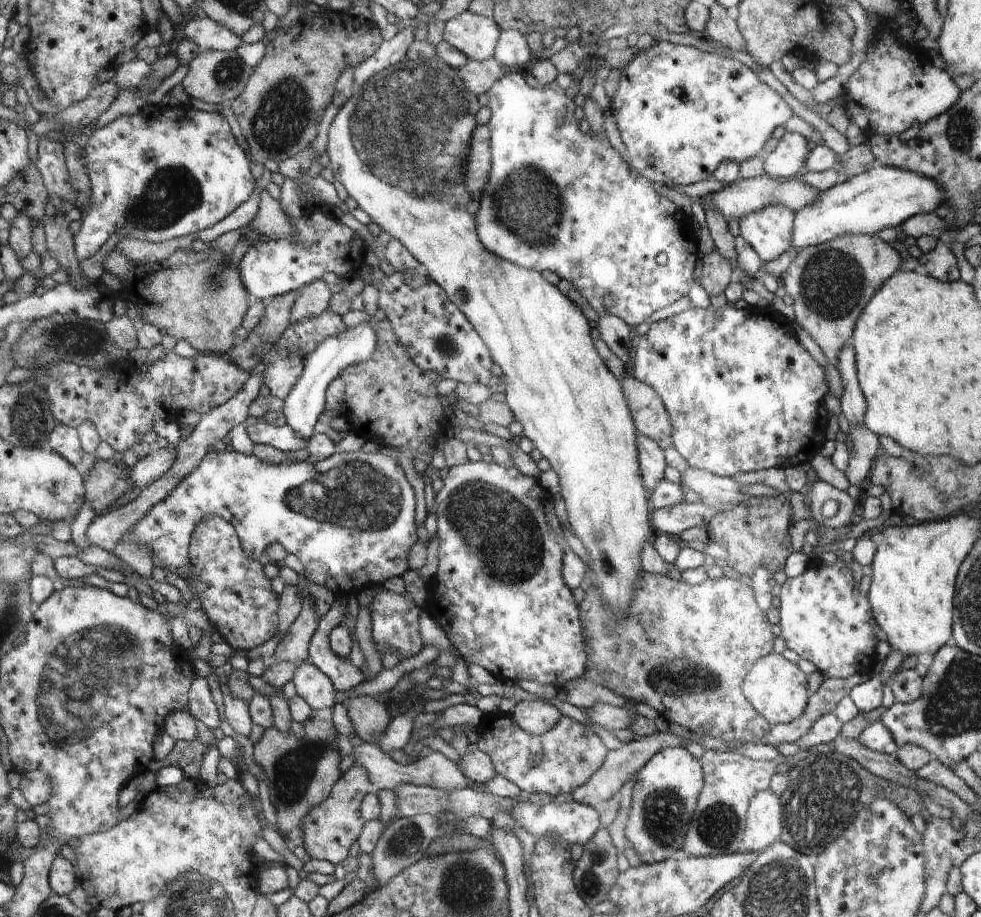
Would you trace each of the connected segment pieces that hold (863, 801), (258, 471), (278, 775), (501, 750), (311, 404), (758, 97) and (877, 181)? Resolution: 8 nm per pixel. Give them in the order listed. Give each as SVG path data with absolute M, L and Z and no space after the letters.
M815 747L808 751L808 756L789 770L790 784L781 794L785 814L780 840L792 848L818 856L826 844L834 842L852 826L857 815L878 798L892 800L909 817L922 810L924 801L914 788L904 788L898 782L876 776L853 757L836 751L819 753Z
M234 449L209 454L177 490L155 506L123 540L140 540L140 544L153 551L156 566L184 576L193 586L193 578L197 574L191 559L194 531L208 515L221 516L234 524L245 552L254 560L258 560L271 544L282 544L287 554L299 556L307 582L328 588L336 598L348 598L368 584L376 585L378 582L378 586L382 586L382 582L392 576L402 576L411 569L408 554L412 544L418 540L414 522L414 488L406 480L404 470L393 457L379 451L366 453L362 449L336 452L315 465L292 460L270 464L262 462L254 454L244 455Z
M311 717L303 726L303 738L296 737L291 731L280 732L272 726L263 729L262 736L254 742L254 762L265 772L270 794L268 802L276 809L274 819L280 834L287 835L285 840L299 832L304 816L330 796L334 783L342 775L338 766L341 756L336 746L338 734L332 721Z
M496 710L483 714L482 722L477 724L478 750L482 750L493 759L497 774L512 781L522 794L544 792L555 797L576 791L589 782L608 758L608 748L600 738L586 725L562 716L548 731L540 736L526 732L510 714Z
M360 324L356 328L347 328L340 336L330 336L329 339L322 340L322 344L316 351L309 352L305 356L305 370L302 371L301 378L297 380L296 386L283 399L284 406L281 410L284 413L286 424L290 426L304 440L309 440L314 434L314 425L322 418L324 404L326 404L326 388L342 371L352 366L368 360L373 352L377 350L378 335L374 328L368 324Z
M657 41L646 50L639 51L632 59L632 62L621 70L618 89L615 96L611 98L610 112L616 119L616 124L622 138L626 150L628 150L629 166L638 175L643 176L652 184L661 184L665 190L676 186L676 184L694 184L706 180L713 176L713 173L724 163L728 162L746 162L750 158L754 158L756 154L760 154L760 150L768 140L772 130L776 130L780 124L792 116L792 110L788 108L788 104L776 94L776 90L766 85L758 78L756 72L742 64L742 62L722 55L704 52L692 45L675 45L667 41Z
M875 164L862 172L821 192L810 207L802 208L793 223L793 246L799 253L838 236L872 236L886 228L900 227L917 214L934 213L946 201L941 185L921 173Z

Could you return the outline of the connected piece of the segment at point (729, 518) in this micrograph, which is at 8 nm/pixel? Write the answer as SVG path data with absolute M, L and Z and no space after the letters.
M748 496L742 504L729 511L718 511L710 522L707 532L709 540L719 544L728 552L727 564L738 574L750 576L758 564L766 566L770 572L783 570L784 562L792 551L790 542L790 516L792 509L788 497L780 496Z

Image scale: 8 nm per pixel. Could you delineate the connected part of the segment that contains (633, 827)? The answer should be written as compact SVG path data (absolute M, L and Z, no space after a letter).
M686 745L664 748L654 754L637 772L633 783L630 815L625 825L628 847L636 851L641 864L656 864L671 859L685 844L689 824L693 820L701 791L704 790L705 774L701 762L686 749Z

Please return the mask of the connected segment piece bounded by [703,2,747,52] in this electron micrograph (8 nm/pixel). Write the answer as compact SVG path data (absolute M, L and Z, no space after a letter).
M714 2L709 8L710 16L706 22L703 36L709 40L720 42L724 48L736 52L747 50L746 41L738 30L737 21L732 19L725 8Z

